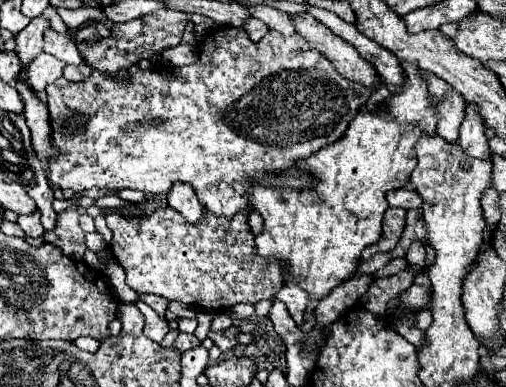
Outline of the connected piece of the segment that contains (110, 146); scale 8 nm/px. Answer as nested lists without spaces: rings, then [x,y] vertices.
[[[218,27],[202,39],[200,55],[198,55],[198,61],[194,65],[162,67],[162,69],[152,69],[152,71],[142,71],[140,67],[134,67],[134,71],[130,71],[130,83],[110,83],[110,79],[102,79],[102,75],[90,75],[82,83],[72,83],[72,81],[66,81],[66,79],[58,79],[50,87],[46,87],[52,141],[54,141],[54,149],[58,151],[58,157],[48,161],[48,179],[52,181],[52,185],[56,185],[60,189],[72,189],[76,193],[84,191],[84,189],[98,187],[98,189],[110,189],[110,191],[136,189],[136,191],[142,191],[146,195],[166,193],[166,191],[170,191],[170,183],[180,181],[180,183],[190,183],[194,187],[194,191],[198,193],[200,203],[206,209],[214,211],[216,215],[226,217],[226,215],[234,215],[234,211],[250,211],[250,203],[246,203],[246,187],[250,187],[250,183],[248,183],[250,179],[258,179],[260,183],[272,183],[276,187],[282,187],[282,185],[304,187],[304,185],[308,185],[310,179],[300,171],[290,173],[290,177],[278,177],[278,179],[266,179],[266,173],[284,175],[286,171],[292,169],[294,161],[310,157],[318,149],[338,141],[344,135],[350,119],[358,113],[358,109],[368,101],[368,97],[372,93],[374,93],[372,87],[366,87],[362,83],[354,83],[350,79],[344,79],[320,51],[310,47],[310,43],[298,33],[292,35],[292,37],[284,37],[278,31],[270,29],[258,43],[252,43],[248,39],[248,35],[238,27]]]

